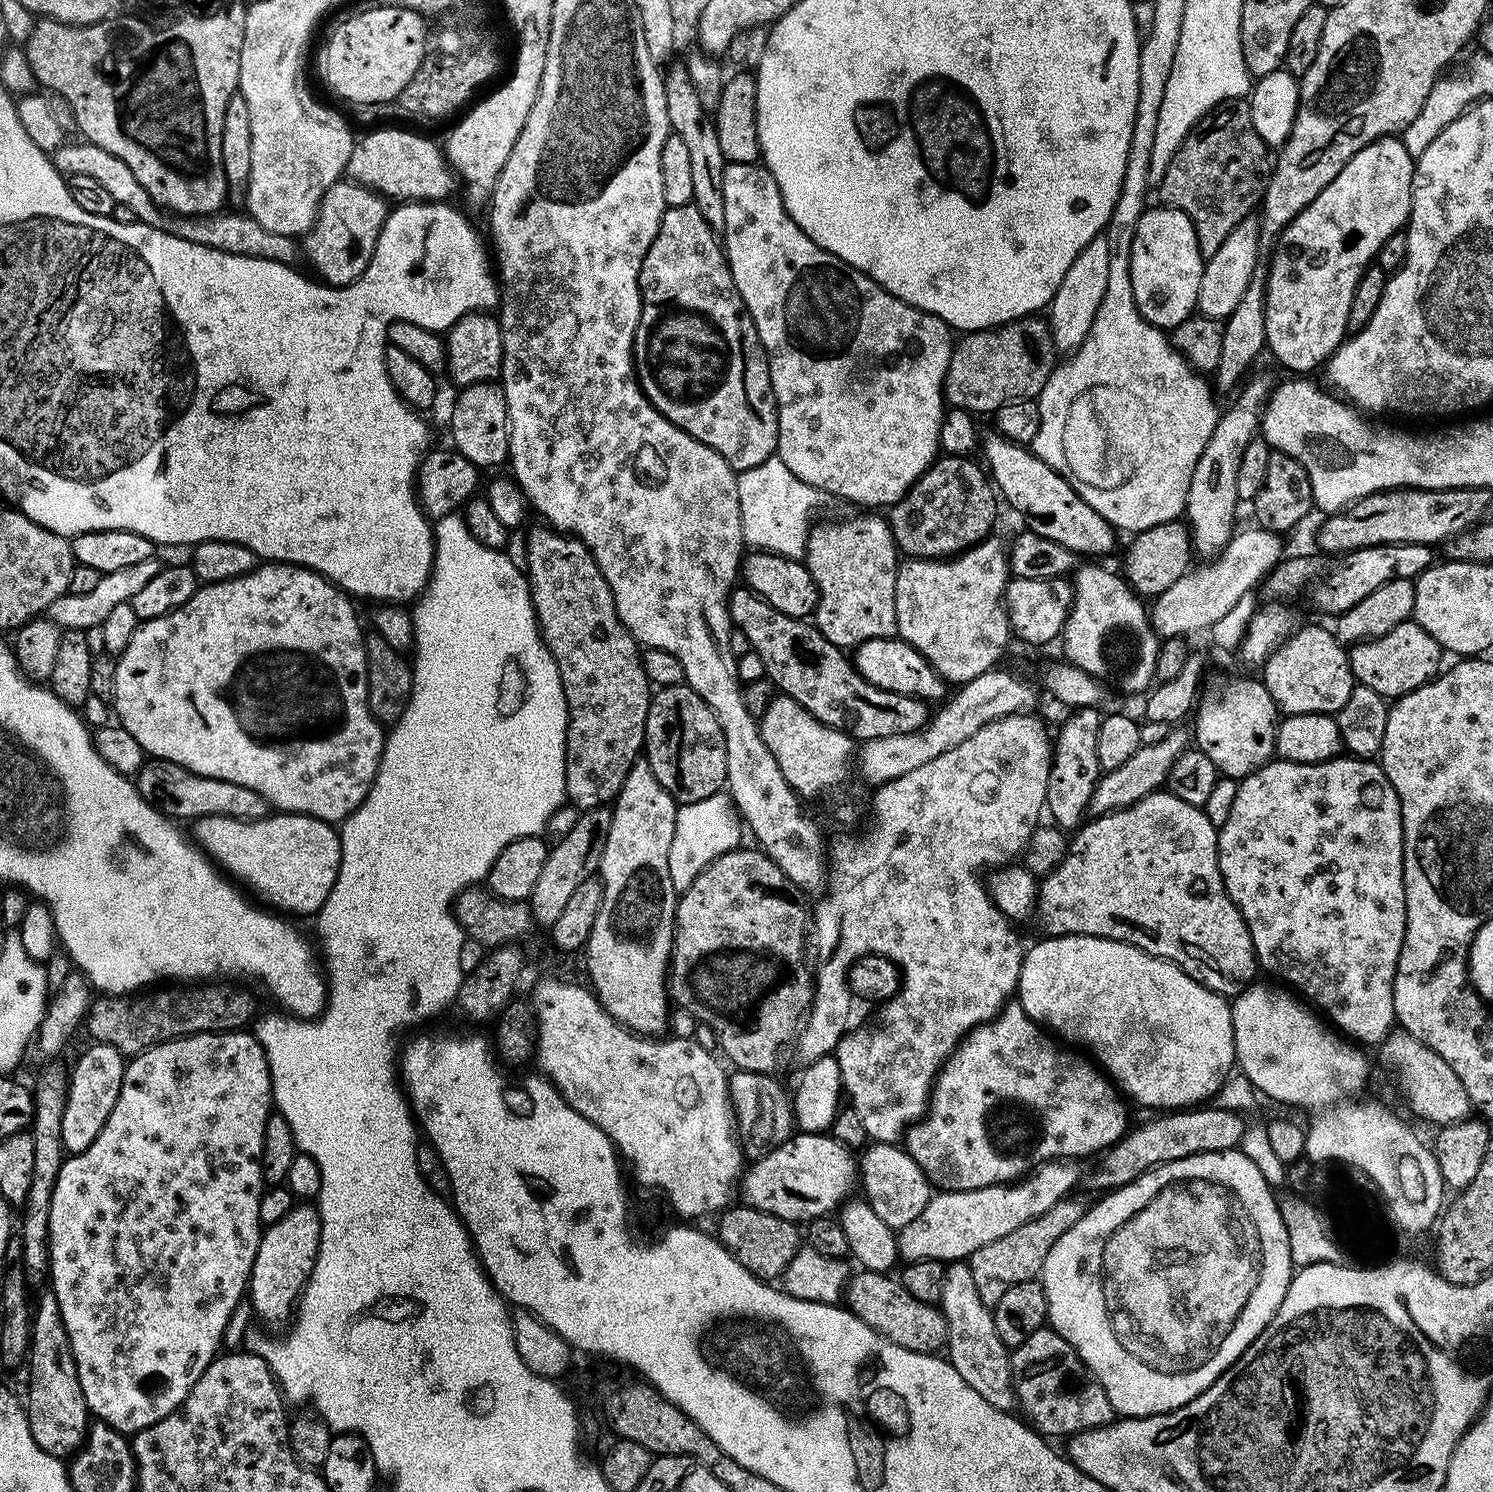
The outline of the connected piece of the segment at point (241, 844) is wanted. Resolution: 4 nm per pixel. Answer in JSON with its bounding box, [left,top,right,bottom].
[194,814,340,917]

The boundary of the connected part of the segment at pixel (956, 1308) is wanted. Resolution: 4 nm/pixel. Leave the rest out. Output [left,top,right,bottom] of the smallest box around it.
[938,1262,1017,1412]

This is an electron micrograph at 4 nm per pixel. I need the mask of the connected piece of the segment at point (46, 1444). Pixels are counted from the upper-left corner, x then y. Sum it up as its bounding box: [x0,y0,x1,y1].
[26,1290,90,1458]

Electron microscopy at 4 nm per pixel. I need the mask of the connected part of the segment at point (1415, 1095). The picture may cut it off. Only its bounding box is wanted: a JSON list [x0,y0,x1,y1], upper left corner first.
[1378,1026,1474,1126]

